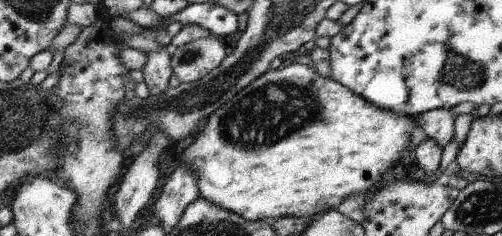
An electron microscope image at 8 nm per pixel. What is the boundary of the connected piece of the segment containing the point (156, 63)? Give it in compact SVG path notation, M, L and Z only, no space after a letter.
M164 46L160 52L150 52L147 54L146 64L142 68L144 83L150 95L163 95L168 93L168 82L173 74L171 56L171 46Z

